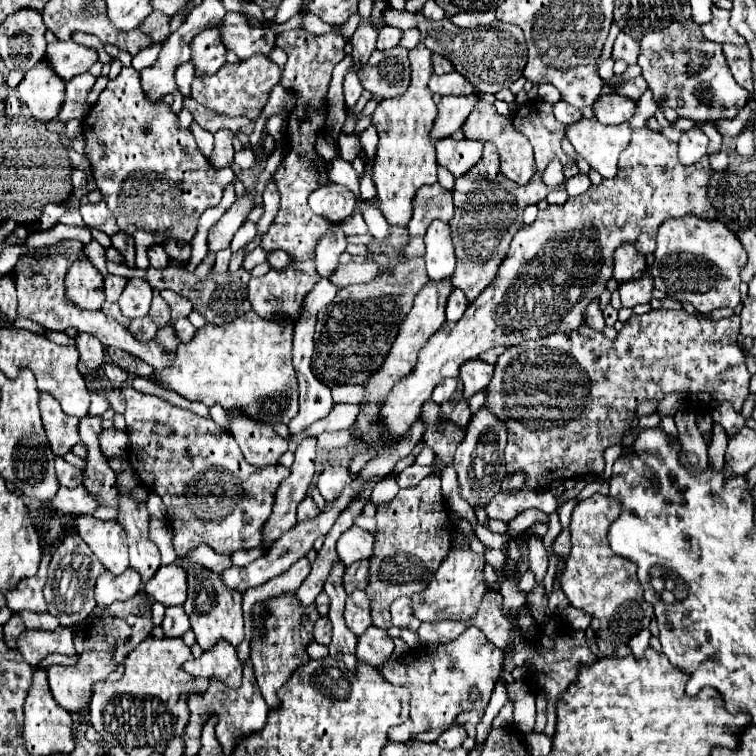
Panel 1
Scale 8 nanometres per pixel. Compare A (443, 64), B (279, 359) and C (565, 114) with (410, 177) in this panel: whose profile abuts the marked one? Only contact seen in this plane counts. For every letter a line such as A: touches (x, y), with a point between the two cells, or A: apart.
A: touches (431, 64)
B: apart
C: apart

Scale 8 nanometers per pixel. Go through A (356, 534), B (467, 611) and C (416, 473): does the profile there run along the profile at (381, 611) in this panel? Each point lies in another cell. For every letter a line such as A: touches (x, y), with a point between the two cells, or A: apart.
A: touches (374, 547)
B: touches (433, 574)
C: touches (419, 483)

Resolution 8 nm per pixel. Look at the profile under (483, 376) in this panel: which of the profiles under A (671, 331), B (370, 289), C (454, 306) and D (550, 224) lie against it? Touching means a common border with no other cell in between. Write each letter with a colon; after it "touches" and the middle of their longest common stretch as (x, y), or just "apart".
A: touches (492, 376)
B: apart
C: apart
D: touches (465, 362)

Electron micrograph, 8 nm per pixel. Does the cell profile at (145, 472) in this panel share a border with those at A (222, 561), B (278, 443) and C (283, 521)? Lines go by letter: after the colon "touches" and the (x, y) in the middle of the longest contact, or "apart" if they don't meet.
A: touches (207, 546)
B: touches (245, 457)
C: touches (273, 505)

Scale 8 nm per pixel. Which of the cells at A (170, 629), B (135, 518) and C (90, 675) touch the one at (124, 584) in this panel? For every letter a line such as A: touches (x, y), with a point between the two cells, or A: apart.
A: apart
B: touches (139, 577)
C: touches (117, 600)

